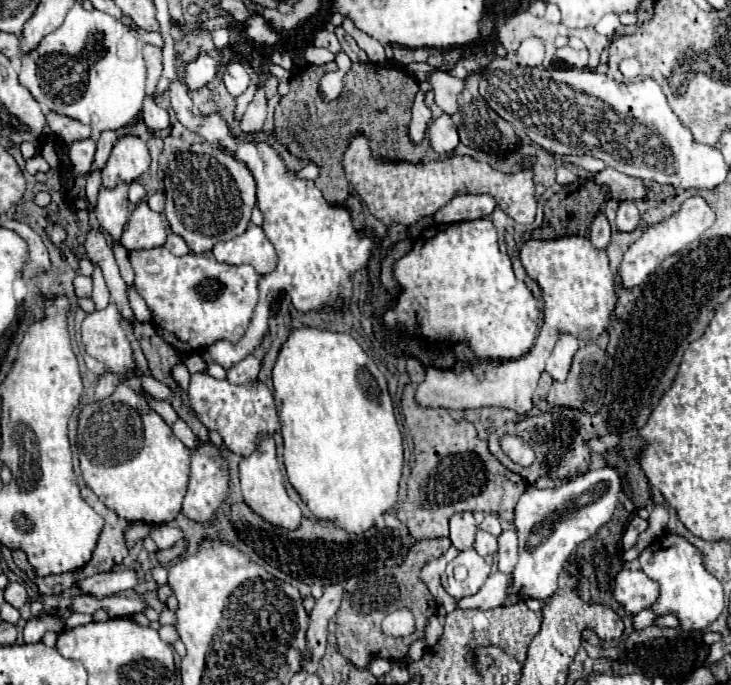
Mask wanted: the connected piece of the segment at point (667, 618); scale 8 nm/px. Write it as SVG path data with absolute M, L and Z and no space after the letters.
M668 613L668 615L660 615L660 619L654 621L654 627L658 627L658 629L678 629L680 621L676 619L676 615Z

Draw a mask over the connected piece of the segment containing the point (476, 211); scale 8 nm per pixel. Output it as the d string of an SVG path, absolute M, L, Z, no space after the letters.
M464 193L448 201L434 217L438 223L474 221L488 217L496 207L496 199L488 193Z

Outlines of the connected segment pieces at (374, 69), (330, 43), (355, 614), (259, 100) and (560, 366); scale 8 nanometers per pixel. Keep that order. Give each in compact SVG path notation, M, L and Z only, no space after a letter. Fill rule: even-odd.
M326 63L320 67L308 65L290 79L290 91L280 99L274 113L274 133L294 155L310 159L320 167L320 177L316 179L318 189L322 189L328 203L340 205L340 193L346 193L342 153L348 147L348 139L358 129L362 129L366 137L374 135L374 151L382 161L418 163L428 149L428 139L418 145L410 143L410 109L420 87L404 71L388 65L352 63L352 69L344 77L342 95L332 103L322 103L318 95L318 81L328 71L336 71L336 63Z
M328 29L316 31L316 35L314 35L314 45L316 45L316 47L326 47L326 49L330 49L332 53L338 53L338 51L340 51L340 43L338 43L336 35L334 35L332 31L328 31Z
M424 539L416 541L414 547L408 553L408 559L390 569L378 569L374 575L368 577L352 577L346 583L346 591L342 597L342 605L336 613L336 639L338 639L338 649L344 655L346 661L350 661L358 669L368 669L372 659L392 659L392 661L406 661L408 647L424 637L424 627L428 619L436 613L436 601L428 587L418 579L418 569L428 563L434 557L444 555L450 549L450 539ZM396 607L410 607L410 611L416 617L416 631L406 637L406 639L394 639L386 637L380 629L382 613L386 609L396 609Z
M258 87L252 103L248 105L244 117L242 117L242 131L250 133L250 131L258 131L262 129L264 125L264 119L266 119L266 93L264 93L264 87Z
M562 335L560 341L556 343L552 355L546 361L546 371L552 375L554 381L564 383L564 379L568 377L574 353L578 351L578 339L574 339L572 335Z

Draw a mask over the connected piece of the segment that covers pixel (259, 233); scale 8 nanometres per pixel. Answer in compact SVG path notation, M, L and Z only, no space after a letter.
M250 225L244 235L238 235L230 241L220 241L212 249L214 257L220 263L252 265L260 275L272 273L276 269L276 251L266 239L264 231L256 225Z

